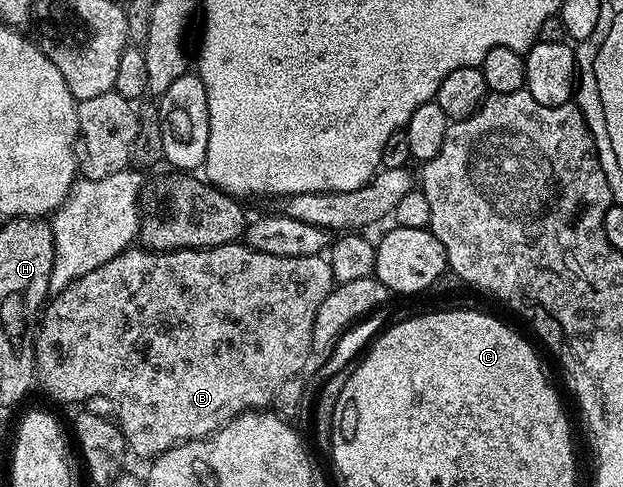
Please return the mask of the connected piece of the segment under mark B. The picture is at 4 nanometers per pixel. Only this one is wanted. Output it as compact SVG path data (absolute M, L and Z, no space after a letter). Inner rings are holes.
M243 241L226 243L220 247L198 247L162 253L146 250L139 245L132 246L113 257L113 261L105 261L105 265L93 269L93 273L85 273L85 277L73 281L46 304L38 324L39 336L33 339L38 386L43 386L44 393L59 403L83 405L87 399L98 395L111 399L117 408L117 422L130 454L139 459L147 459L146 461L154 460L156 455L165 454L170 447L176 447L179 443L203 439L213 434L244 411L270 408L275 402L277 389L281 389L285 381L296 378L300 374L299 370L302 372L308 359L312 358L313 317L317 317L317 308L321 301L325 301L334 283L330 262L323 255L273 257L273 253L261 253Z

